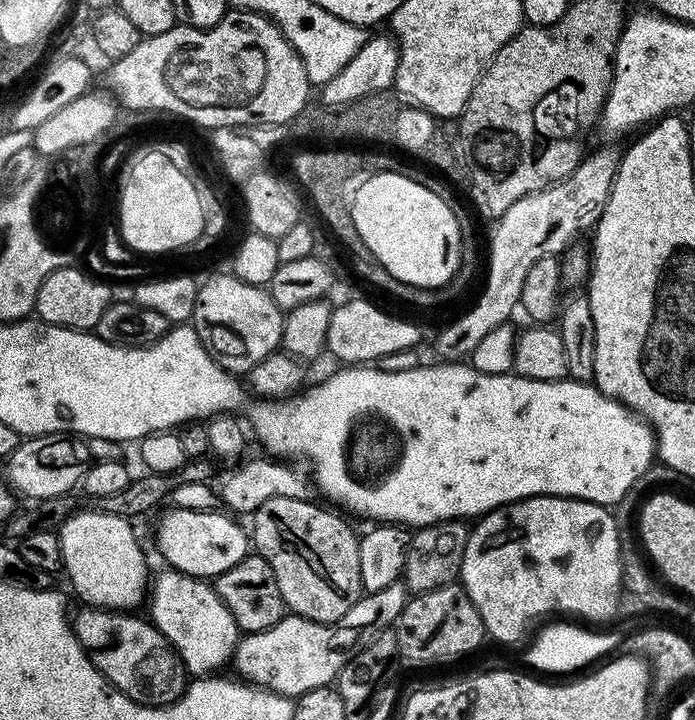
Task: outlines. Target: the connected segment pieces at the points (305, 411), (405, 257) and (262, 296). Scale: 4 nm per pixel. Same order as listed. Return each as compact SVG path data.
M436 362L433 368L404 368L401 372L379 372L376 366L344 366L339 369L333 376L325 378L321 384L316 384L313 388L305 387L299 394L293 394L287 398L260 398L255 402L256 405L248 412L248 420L252 423L252 428L256 431L256 436L260 439L260 444L265 448L267 455L272 458L292 458L288 456L308 456L308 460L312 463L311 475L314 477L314 484L320 487L320 492L333 505L339 506L345 513L353 512L356 516L365 516L366 519L372 520L368 522L387 522L390 524L399 524L401 526L423 526L425 524L437 524L439 520L458 520L461 518L479 518L487 513L496 511L503 504L512 504L516 500L524 500L528 496L570 496L573 500L588 500L592 504L603 504L605 506L619 505L624 499L626 490L630 490L630 486L634 486L634 482L638 478L642 478L642 474L647 468L653 467L654 453L656 451L656 442L654 433L647 423L639 415L633 414L627 406L619 404L617 400L611 400L609 396L601 394L600 389L595 383L585 382L583 380L531 380L525 376L517 376L509 374L507 376L495 376L494 374L486 374L472 367L468 362Z
M378 172L369 175L367 178L359 181L360 189L355 193L354 191L350 196L351 210L353 224L357 228L358 234L362 238L362 242L372 252L372 259L376 264L380 263L379 266L383 271L391 274L393 280L401 280L407 284L412 284L415 288L435 288L437 290L443 289L443 284L448 284L452 280L452 275L456 271L462 268L460 263L460 221L457 220L456 215L452 213L452 204L449 201L444 201L445 198L439 192L432 192L429 190L427 183L419 180L411 180L406 178L402 174L394 174L393 172Z
M225 270L197 287L190 326L227 372L247 374L281 347L284 317L285 313L276 305L267 287L242 282L235 272Z

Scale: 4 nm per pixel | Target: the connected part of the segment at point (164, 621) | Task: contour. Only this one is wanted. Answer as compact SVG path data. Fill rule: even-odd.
M175 570L163 571L157 576L155 573L150 584L146 608L152 611L152 625L174 646L180 661L193 677L204 678L219 673L219 668L227 665L236 653L236 645L242 635L240 627L207 579L187 576Z

